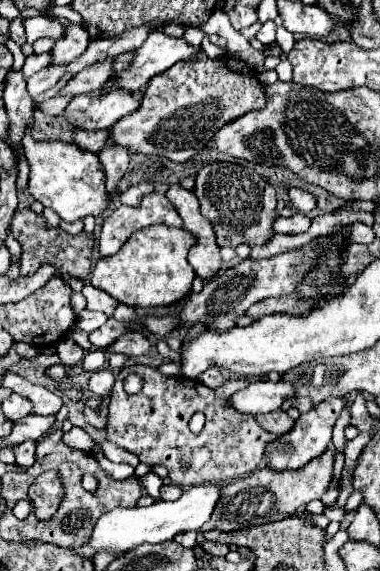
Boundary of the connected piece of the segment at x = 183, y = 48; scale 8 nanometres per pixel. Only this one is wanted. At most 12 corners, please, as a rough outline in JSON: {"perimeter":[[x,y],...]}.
{"perimeter":[[149,34],[133,62],[101,92],[143,90],[179,60],[199,54],[183,38]]}

